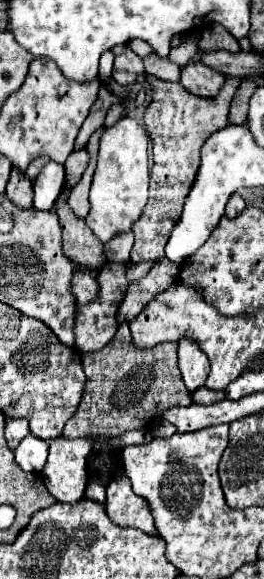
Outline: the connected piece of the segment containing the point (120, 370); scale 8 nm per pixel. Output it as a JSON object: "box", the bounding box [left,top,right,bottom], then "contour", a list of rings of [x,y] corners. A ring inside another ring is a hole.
{"box":[63,323,193,481],"contour":[[[121,323],[121,327],[117,329],[115,337],[111,339],[111,343],[107,343],[103,349],[99,351],[91,351],[91,353],[83,353],[83,369],[87,375],[85,381],[85,389],[83,389],[83,399],[79,403],[77,413],[65,423],[63,429],[63,437],[75,439],[75,437],[93,437],[93,453],[89,455],[87,461],[87,469],[91,477],[101,477],[103,481],[111,481],[113,479],[113,471],[121,469],[121,459],[119,459],[119,449],[111,447],[105,437],[115,437],[119,433],[131,431],[131,429],[151,429],[155,419],[159,419],[159,413],[163,413],[165,409],[173,407],[173,405],[189,405],[193,403],[187,389],[183,387],[183,379],[179,375],[179,367],[177,367],[177,343],[159,343],[151,349],[141,349],[135,347],[135,343],[131,341],[131,331],[127,323]],[[105,459],[111,459],[113,465],[107,467]]]}

